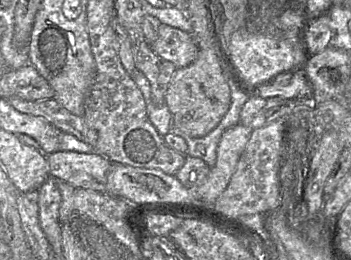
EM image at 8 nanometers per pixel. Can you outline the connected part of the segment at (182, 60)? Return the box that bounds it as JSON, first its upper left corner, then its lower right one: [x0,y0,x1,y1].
[150,24,199,69]

